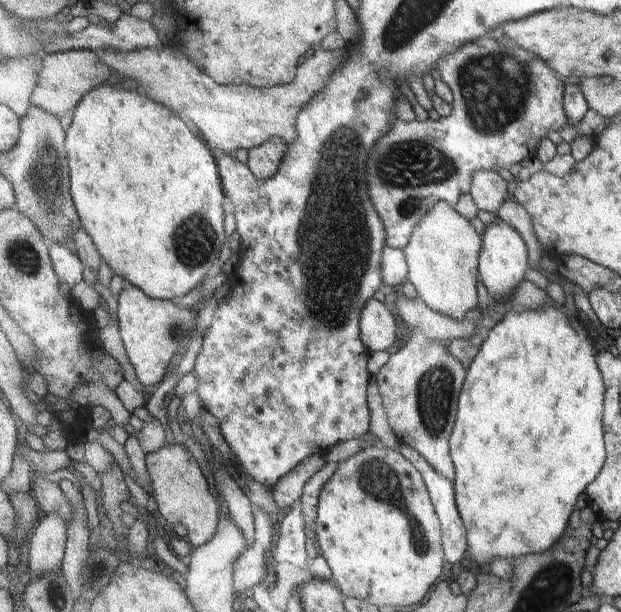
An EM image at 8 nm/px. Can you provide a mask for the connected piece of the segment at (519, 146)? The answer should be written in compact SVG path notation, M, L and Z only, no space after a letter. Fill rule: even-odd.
M512 38L474 40L458 51L443 55L436 66L439 76L454 94L451 114L439 121L395 119L390 133L382 136L379 144L371 149L367 164L370 197L386 228L386 246L396 249L407 246L414 226L426 217L436 202L447 201L456 208L461 196L470 192L475 172L495 171L499 167L514 172L523 160L535 157L538 142L547 137L550 130L561 130L568 123L564 109L566 85L555 76L555 69L536 54L521 48Z

